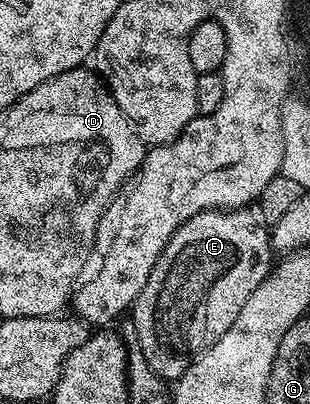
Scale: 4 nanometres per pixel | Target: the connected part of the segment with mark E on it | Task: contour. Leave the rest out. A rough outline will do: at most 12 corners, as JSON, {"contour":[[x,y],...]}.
{"contour":[[255,210],[203,211],[130,308],[179,379],[273,266]]}

